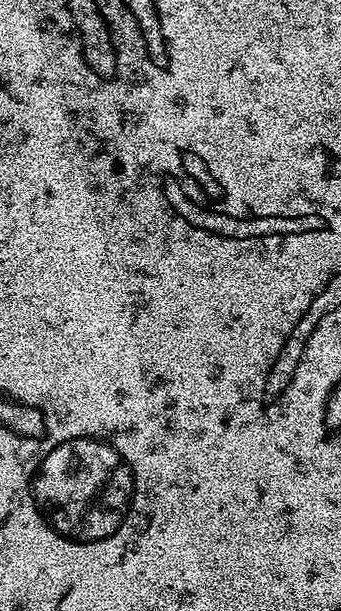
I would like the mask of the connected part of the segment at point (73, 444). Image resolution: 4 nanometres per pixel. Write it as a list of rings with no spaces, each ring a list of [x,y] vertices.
[[[75,437],[54,447],[54,451],[40,460],[40,468],[32,479],[32,494],[49,525],[61,537],[68,537],[71,541],[97,541],[103,537],[112,537],[114,531],[118,531],[132,499],[132,493],[128,490],[131,473],[124,473],[126,466],[120,452],[111,443],[94,437]]]

